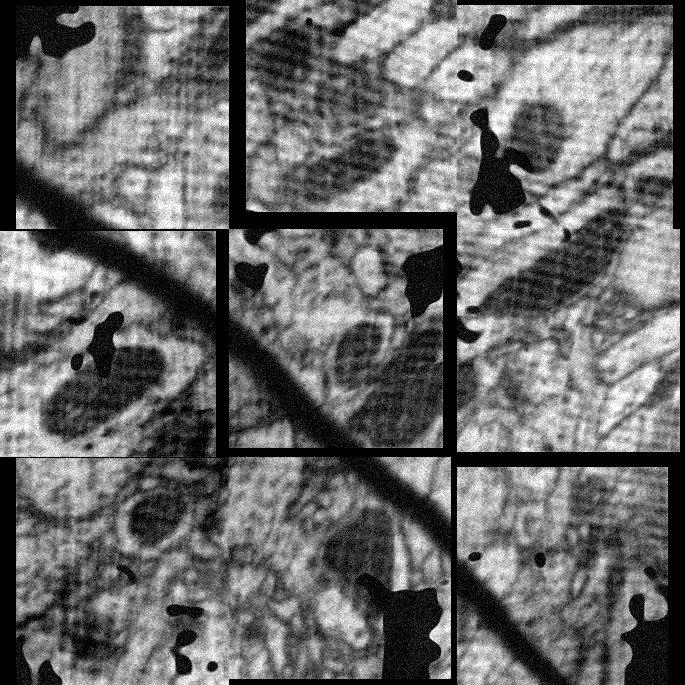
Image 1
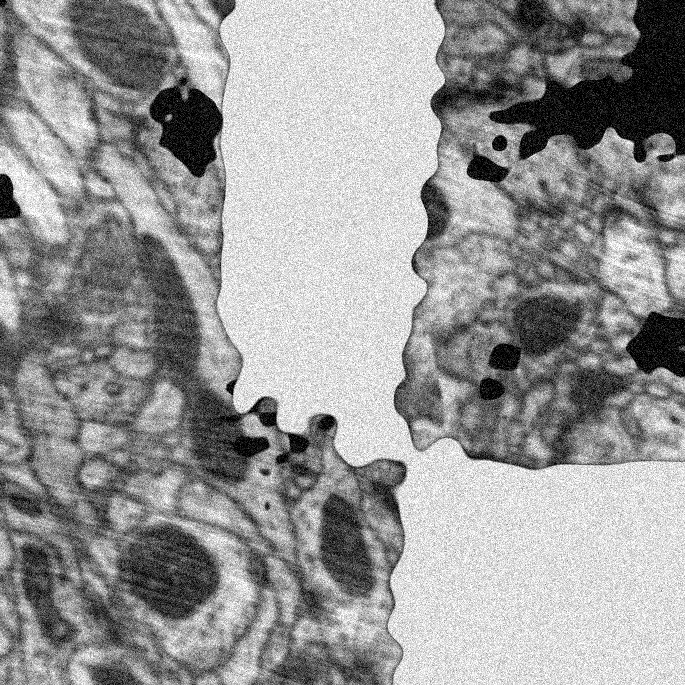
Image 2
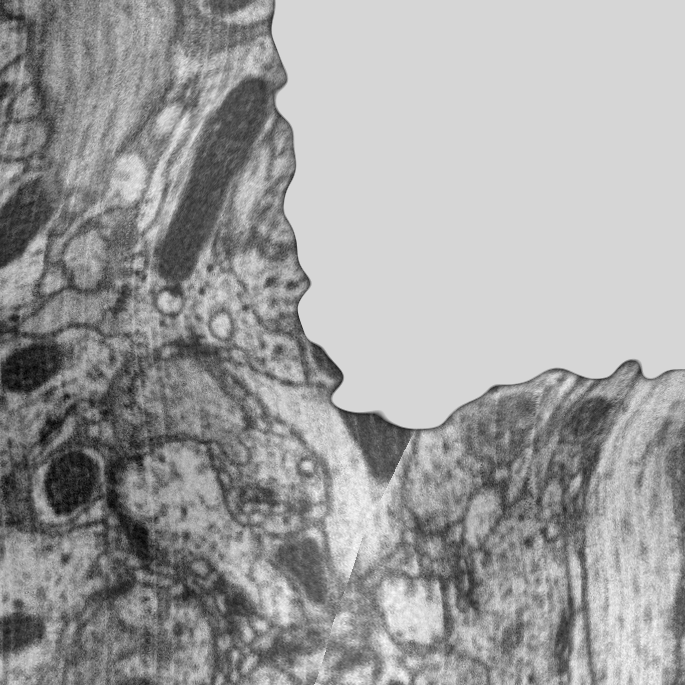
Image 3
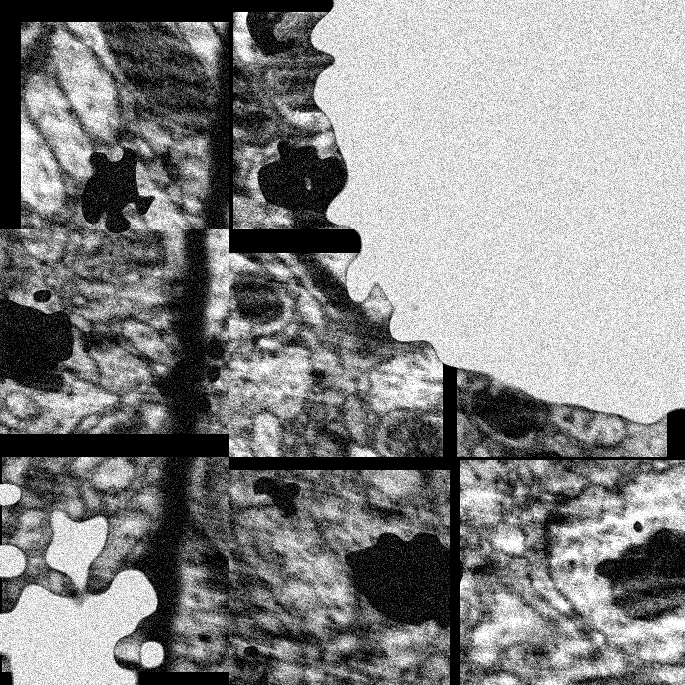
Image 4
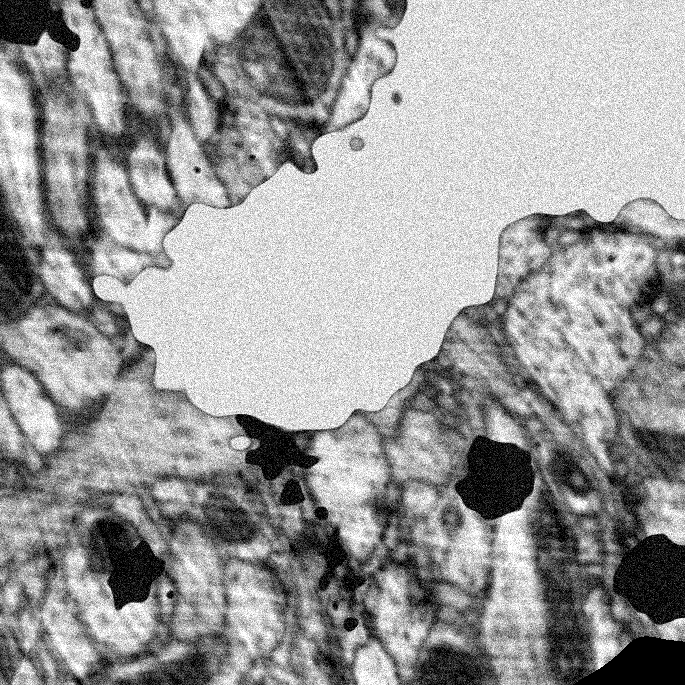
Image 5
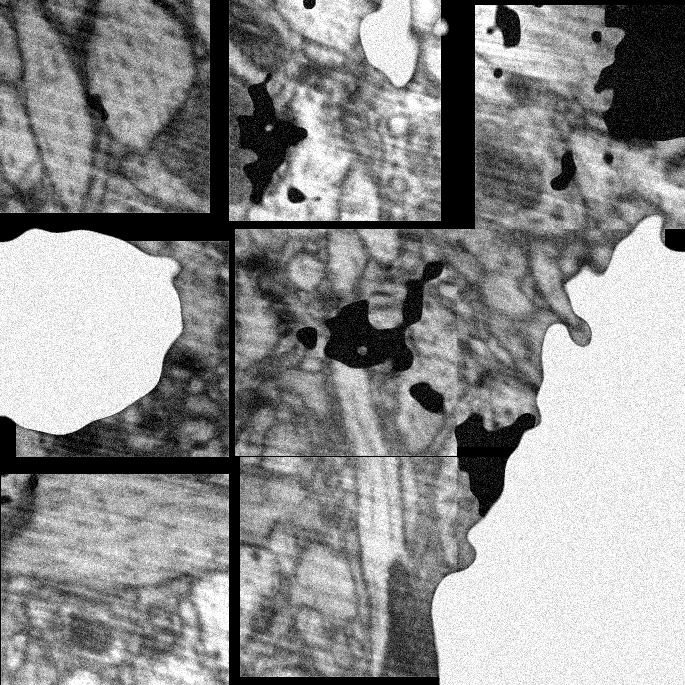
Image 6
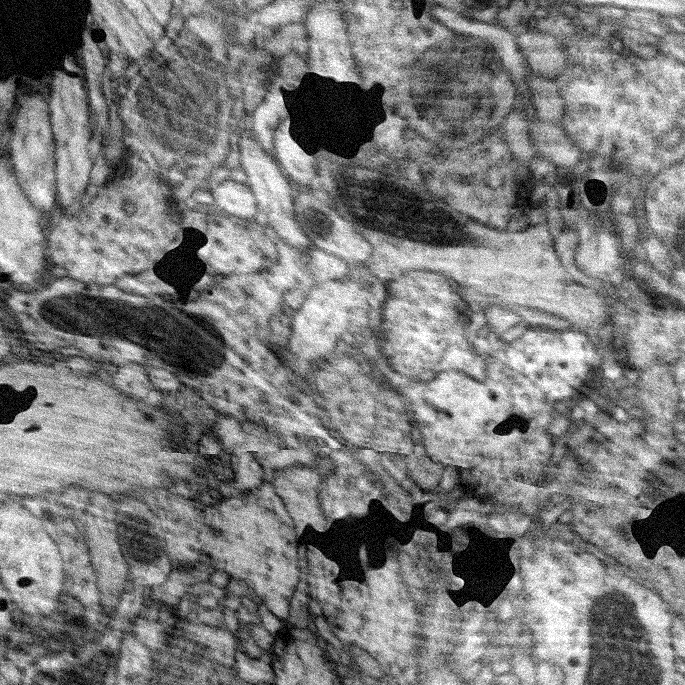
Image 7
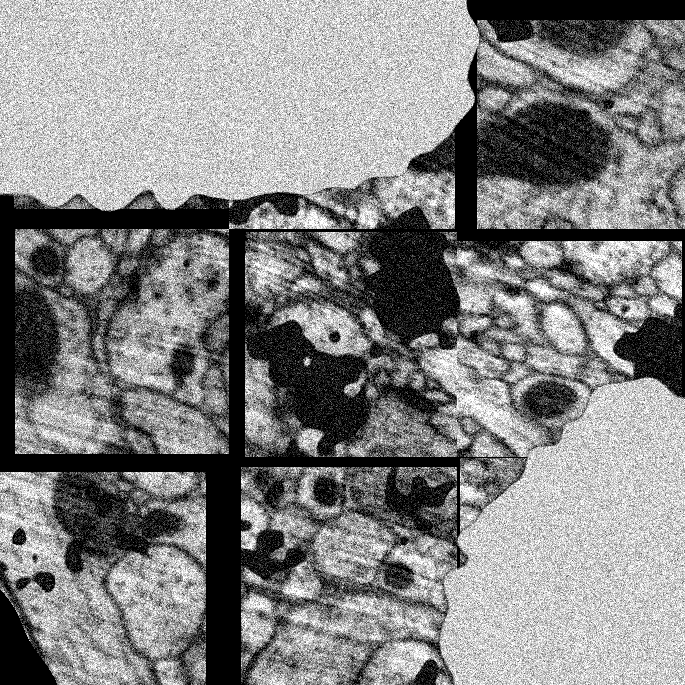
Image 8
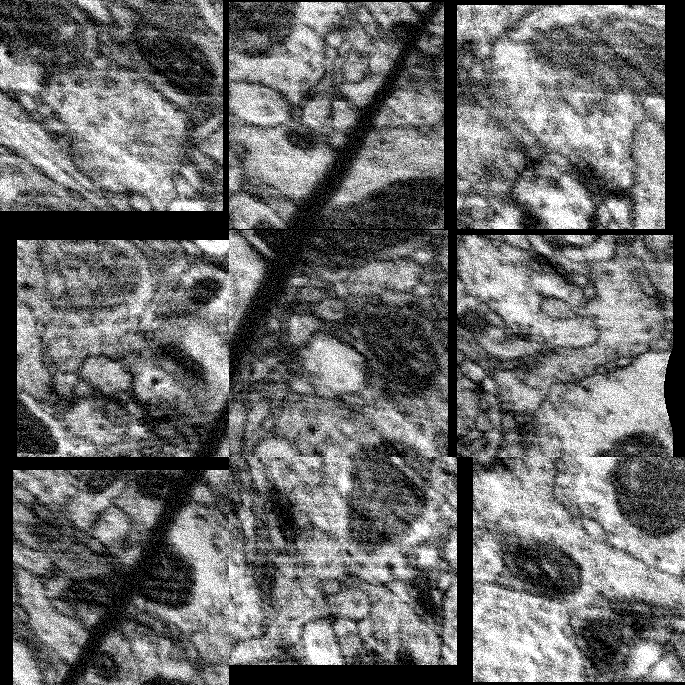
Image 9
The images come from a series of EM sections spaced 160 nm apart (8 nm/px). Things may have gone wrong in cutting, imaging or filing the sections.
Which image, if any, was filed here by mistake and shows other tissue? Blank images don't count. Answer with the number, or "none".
8

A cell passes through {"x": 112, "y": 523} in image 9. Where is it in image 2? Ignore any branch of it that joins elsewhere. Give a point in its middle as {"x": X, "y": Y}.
{"x": 98, "y": 474}

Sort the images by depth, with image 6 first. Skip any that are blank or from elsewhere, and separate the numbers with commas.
6, 5, 7, 3, 1, 2, 4, 9

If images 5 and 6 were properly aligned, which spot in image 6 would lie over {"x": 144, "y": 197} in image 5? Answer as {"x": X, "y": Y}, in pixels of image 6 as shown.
{"x": 38, "y": 208}

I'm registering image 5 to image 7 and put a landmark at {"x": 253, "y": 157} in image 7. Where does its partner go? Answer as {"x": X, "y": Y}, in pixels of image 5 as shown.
{"x": 359, "y": 96}

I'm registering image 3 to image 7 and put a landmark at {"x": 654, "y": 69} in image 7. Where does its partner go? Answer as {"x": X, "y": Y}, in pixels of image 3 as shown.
{"x": 542, "y": 629}

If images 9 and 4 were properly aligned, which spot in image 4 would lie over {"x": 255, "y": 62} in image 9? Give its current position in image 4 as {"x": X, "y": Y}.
{"x": 293, "y": 115}

